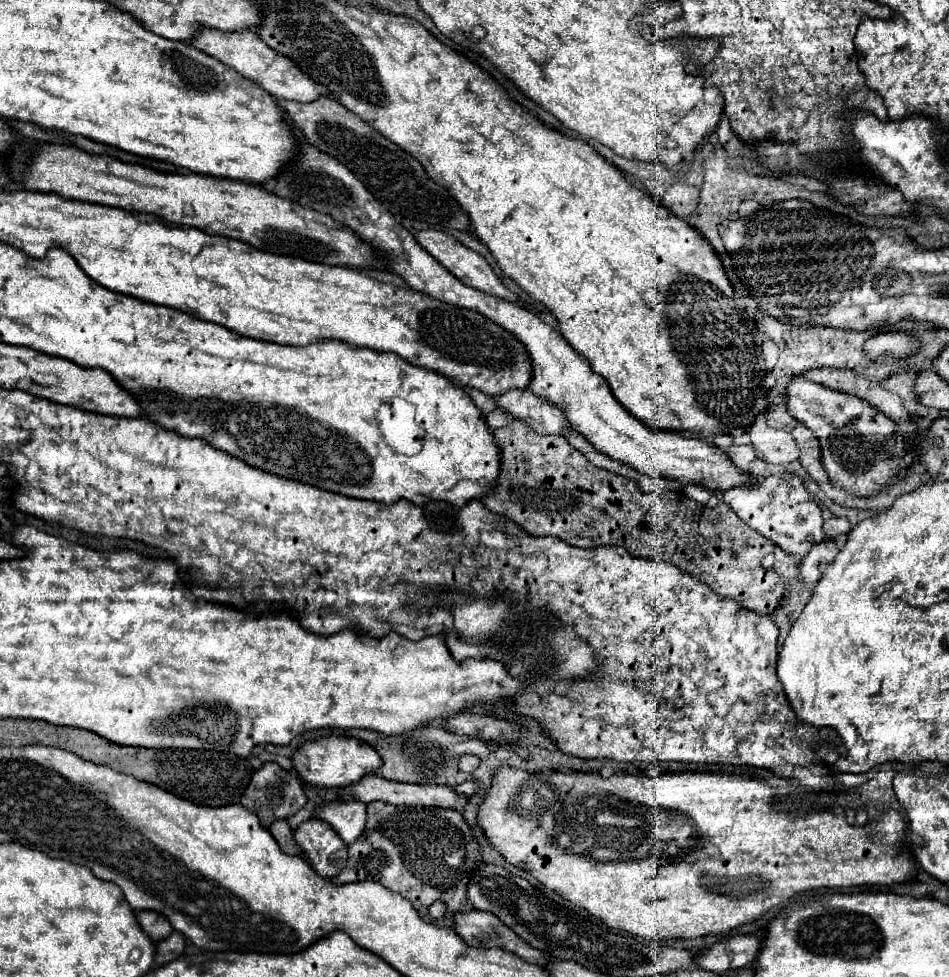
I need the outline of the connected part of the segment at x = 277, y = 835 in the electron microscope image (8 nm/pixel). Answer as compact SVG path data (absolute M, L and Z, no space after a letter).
M279 820L275 822L269 832L273 834L273 838L279 842L279 848L285 852L285 854L291 854L291 856L303 856L301 848L297 846L297 842L293 840L293 830L289 828L289 824L285 820Z

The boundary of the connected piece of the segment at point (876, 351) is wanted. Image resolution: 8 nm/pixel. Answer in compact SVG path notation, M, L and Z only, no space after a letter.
M881 332L873 338L869 338L865 342L863 350L867 352L867 356L871 360L881 354L891 354L893 358L901 358L901 356L915 354L919 350L919 342L911 340L903 332Z

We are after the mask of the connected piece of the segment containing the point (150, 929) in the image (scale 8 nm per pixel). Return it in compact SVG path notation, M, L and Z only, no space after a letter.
M151 910L137 912L137 920L139 920L141 928L149 934L149 938L155 940L155 942L171 936L171 932L173 932L171 922L169 922L165 916L161 916L161 914L157 914L157 912L151 912Z

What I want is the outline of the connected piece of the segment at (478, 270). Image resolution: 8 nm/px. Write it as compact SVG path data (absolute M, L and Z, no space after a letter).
M419 230L419 232L415 232L415 240L417 240L437 262L441 262L455 278L459 278L461 282L469 284L471 288L483 290L483 292L487 292L487 294L493 294L493 296L505 298L505 300L509 300L509 302L521 304L519 298L517 298L515 294L507 292L507 288L499 282L499 278L493 274L493 270L491 270L491 266L485 262L485 258L479 256L477 252L469 250L467 246L463 246L463 244L461 244L459 240L455 240L453 236L449 236L449 234L445 234L445 232L439 232L439 230Z

